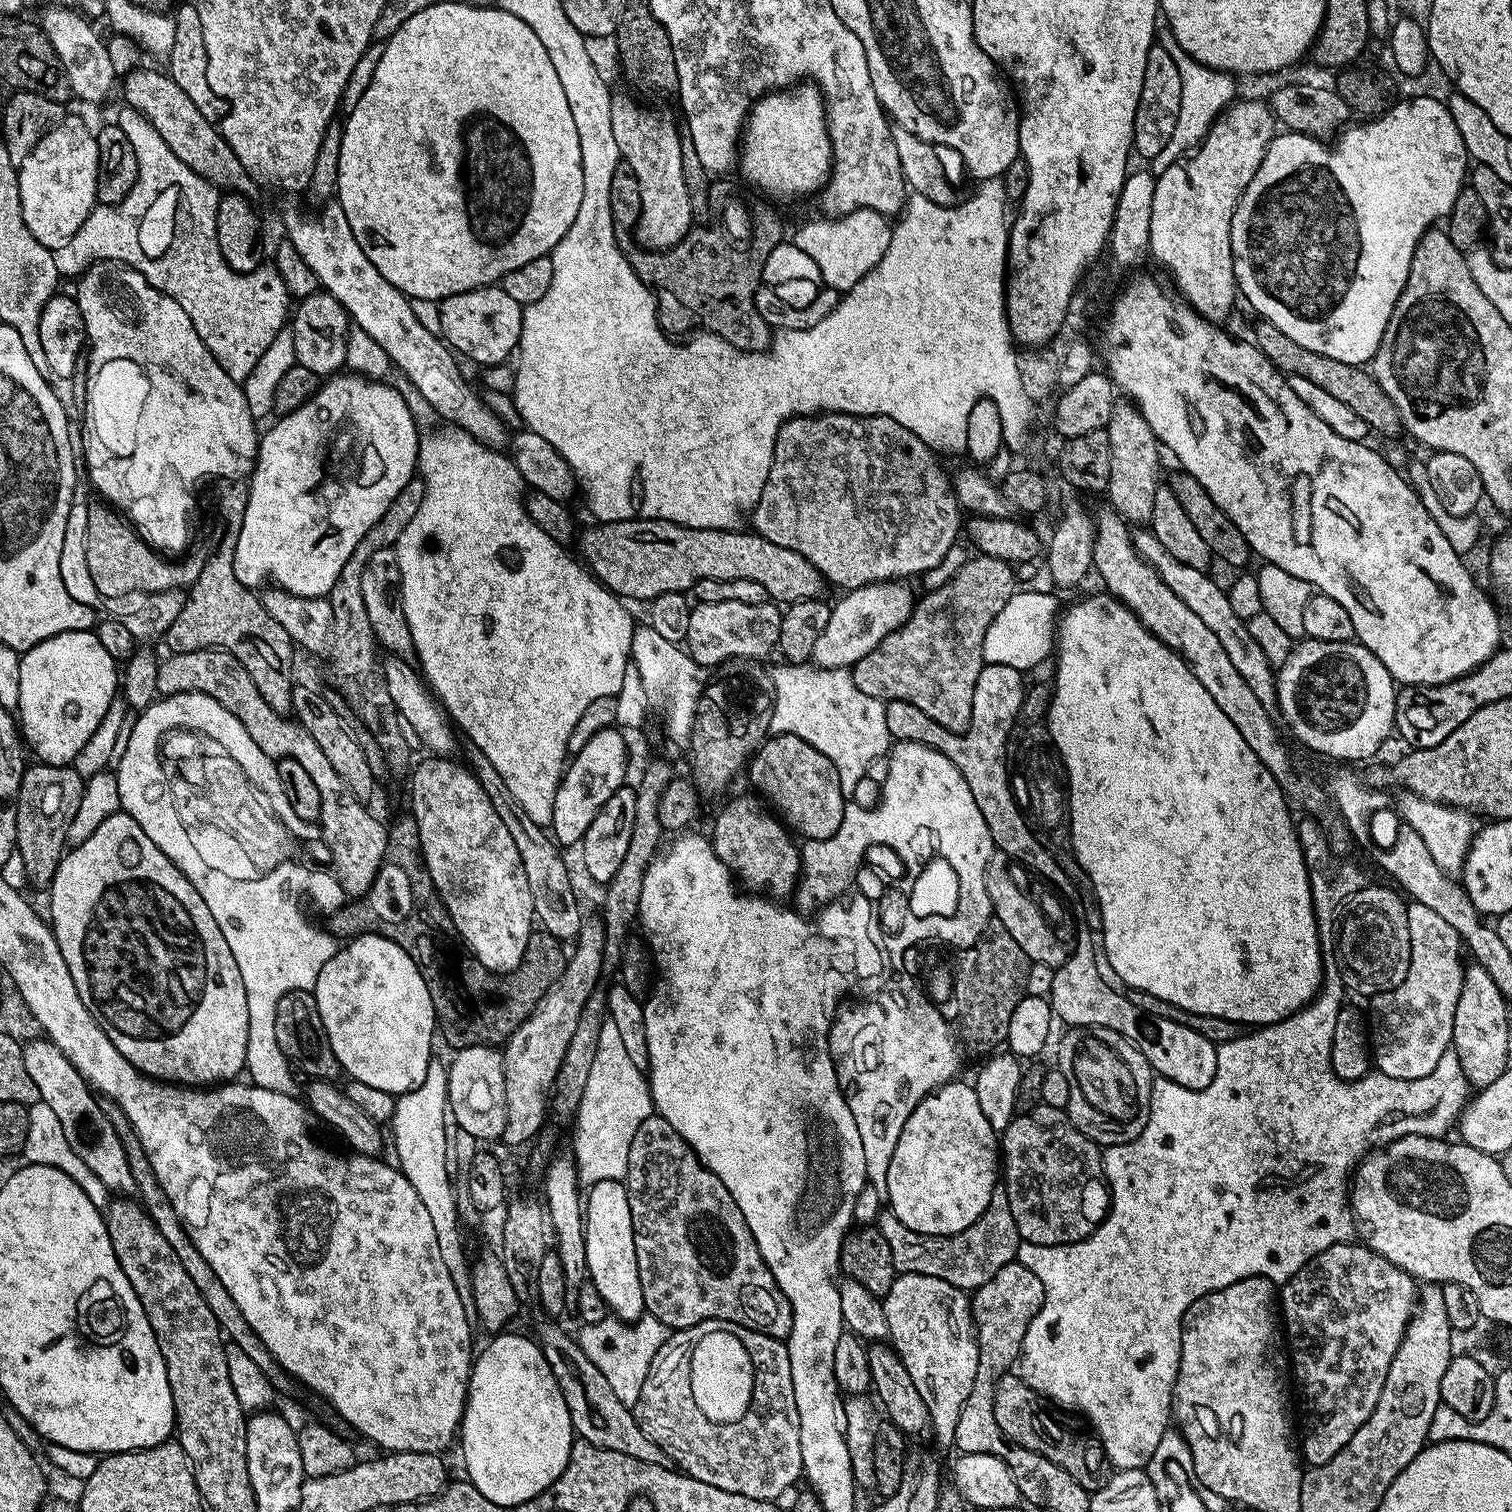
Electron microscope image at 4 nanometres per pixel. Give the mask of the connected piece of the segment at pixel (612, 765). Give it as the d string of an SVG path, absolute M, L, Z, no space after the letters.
M615 727L602 730L582 746L571 757L564 769L564 777L560 780L560 789L554 798L554 814L550 825L551 835L557 845L579 845L584 839L586 830L590 830L590 822L602 810L606 803L619 788L624 787L623 772L626 770L627 750L623 734Z

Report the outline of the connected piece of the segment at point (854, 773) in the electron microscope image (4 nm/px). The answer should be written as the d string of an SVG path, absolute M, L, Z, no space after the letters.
M780 662L776 669L770 672L770 687L774 697L772 705L772 727L771 731L776 734L794 734L798 738L802 738L806 742L810 742L810 746L814 746L814 750L822 750L822 754L826 754L826 758L830 758L830 762L834 762L834 770L838 770L838 782L842 782L842 794L846 798L850 798L854 794L854 786L858 780L868 774L870 762L874 762L874 758L885 755L890 748L890 737L886 730L886 710L884 709L885 701L878 698L870 698L870 694L862 694L862 690L858 690L858 686L854 686L854 678L851 671L846 668L818 668L811 663L806 664L789 664Z

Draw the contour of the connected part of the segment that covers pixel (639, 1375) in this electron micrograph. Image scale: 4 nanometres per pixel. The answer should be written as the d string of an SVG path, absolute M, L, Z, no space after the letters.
M609 1314L602 1322L584 1324L581 1329L581 1332L578 1332L578 1343L582 1346L586 1358L590 1358L590 1362L594 1362L598 1370L602 1370L606 1382L610 1382L614 1394L618 1394L618 1398L622 1398L624 1404L629 1406L636 1404L638 1394L642 1394L642 1382L648 1373L648 1365L667 1342L670 1335L669 1328L658 1322L658 1318L647 1314L631 1322L617 1320L615 1316Z

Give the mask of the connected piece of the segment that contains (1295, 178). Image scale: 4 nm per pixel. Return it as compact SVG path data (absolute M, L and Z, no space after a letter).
M1416 96L1412 101L1401 99L1384 115L1369 119L1367 122L1356 123L1360 124L1353 123L1345 127L1335 137L1336 148L1331 148L1330 145L1324 144L1328 142L1309 136L1306 132L1284 130L1273 135L1260 168L1254 174L1250 186L1246 186L1234 210L1230 238L1236 287L1239 295L1243 299L1245 296L1249 306L1260 315L1261 321L1278 326L1282 334L1289 336L1293 342L1298 342L1298 346L1314 350L1314 354L1326 354L1326 358L1338 358L1338 362L1364 366L1376 355L1382 342L1382 334L1386 330L1390 314L1406 286L1406 278L1410 274L1410 262L1414 258L1418 242L1429 228L1449 215L1460 189L1465 187L1466 177L1470 172L1470 157L1466 150L1466 142L1462 142L1462 134L1458 134L1458 126L1454 126L1454 118L1450 118L1450 110L1443 99L1435 100L1432 96Z

